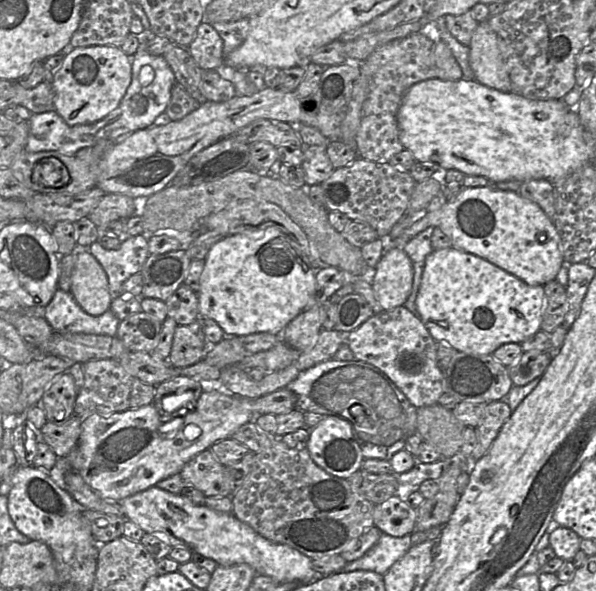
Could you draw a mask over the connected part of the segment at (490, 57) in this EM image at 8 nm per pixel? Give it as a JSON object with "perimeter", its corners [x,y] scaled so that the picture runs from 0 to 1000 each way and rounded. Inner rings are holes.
{"perimeter":[[[819,34],[802,41],[787,83],[787,108],[797,135],[826,151],[857,156],[859,142],[836,80],[834,61]]]}

